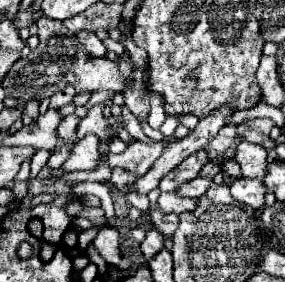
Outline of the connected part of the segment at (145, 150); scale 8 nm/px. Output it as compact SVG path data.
M155 140L155 142L133 142L127 146L121 154L109 154L109 168L125 168L137 176L143 176L147 168L163 154L163 148L167 148L167 140Z

